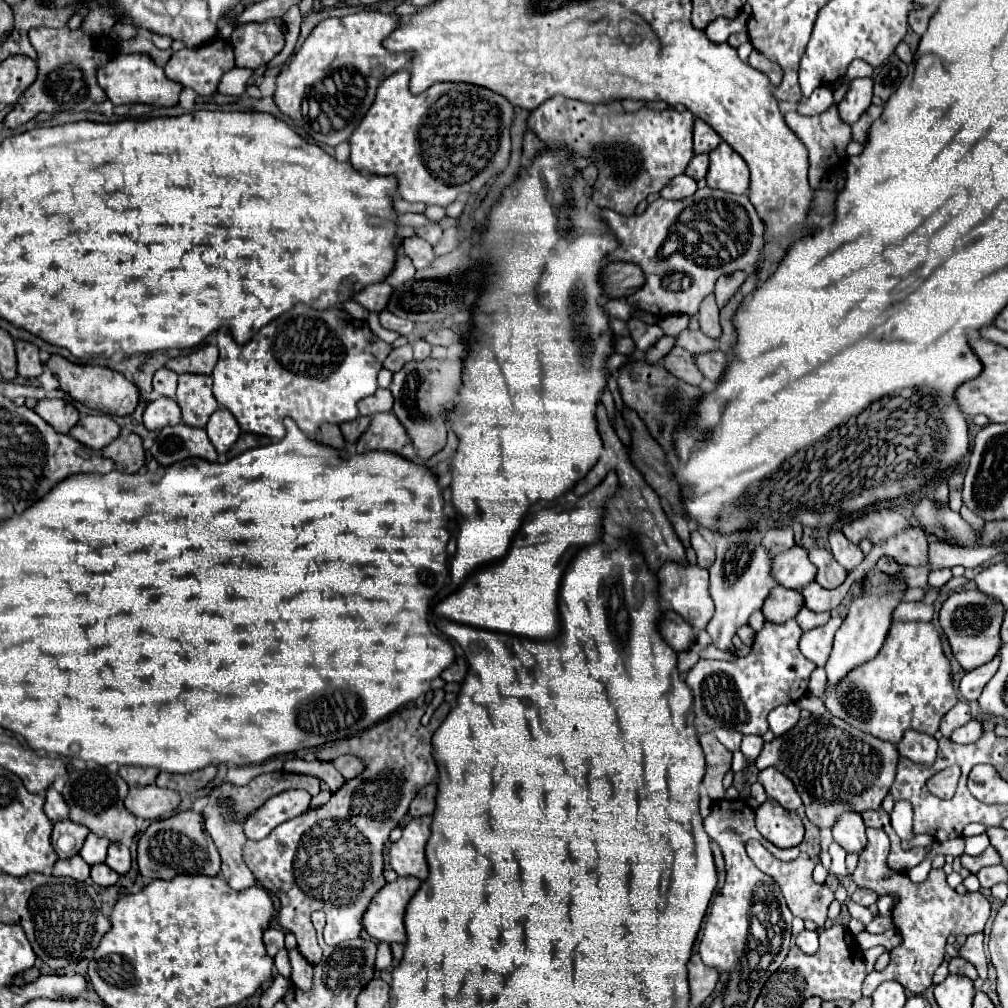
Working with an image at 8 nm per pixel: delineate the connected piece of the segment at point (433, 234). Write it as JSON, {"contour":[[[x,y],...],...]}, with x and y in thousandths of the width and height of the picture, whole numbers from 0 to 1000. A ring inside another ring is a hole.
{"contour":[[[425,222],[425,224],[415,224],[415,226],[411,226],[411,230],[417,234],[417,236],[421,236],[421,238],[425,238],[427,242],[433,242],[435,238],[437,238],[437,234],[438,234],[438,226],[435,224],[435,222]]]}

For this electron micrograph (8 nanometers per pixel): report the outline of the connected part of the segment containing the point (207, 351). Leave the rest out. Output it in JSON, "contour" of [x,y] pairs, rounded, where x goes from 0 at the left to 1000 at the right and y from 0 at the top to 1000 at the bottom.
{"contour":[[[204,341],[198,347],[187,351],[187,353],[177,353],[177,355],[167,357],[165,365],[173,367],[175,371],[183,371],[183,369],[210,371],[210,367],[214,363],[214,357],[216,357],[216,345],[210,343],[210,341]]]}

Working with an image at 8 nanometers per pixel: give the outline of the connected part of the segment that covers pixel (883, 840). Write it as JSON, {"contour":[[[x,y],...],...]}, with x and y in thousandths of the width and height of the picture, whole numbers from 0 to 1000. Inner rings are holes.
{"contour":[[[861,821],[859,831],[861,835],[853,845],[851,859],[845,867],[845,873],[849,875],[849,879],[865,881],[871,887],[885,887],[891,891],[885,903],[885,913],[891,927],[895,929],[895,937],[883,942],[883,956],[875,964],[865,962],[859,968],[855,976],[855,986],[865,988],[869,978],[879,972],[889,972],[905,986],[915,986],[925,976],[925,966],[938,948],[940,929],[950,929],[950,927],[960,929],[960,927],[974,925],[978,913],[982,911],[982,895],[972,885],[960,885],[956,889],[950,887],[938,877],[938,867],[935,863],[923,863],[923,869],[919,875],[905,877],[897,865],[889,865],[879,859],[879,851],[883,845],[879,825]]]}

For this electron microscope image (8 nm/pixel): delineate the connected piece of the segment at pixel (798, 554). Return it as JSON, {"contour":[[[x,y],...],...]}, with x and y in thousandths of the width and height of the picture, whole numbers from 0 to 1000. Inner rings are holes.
{"contour":[[[790,540],[768,554],[766,571],[778,583],[796,585],[810,573],[810,562],[802,556],[802,546]]]}

